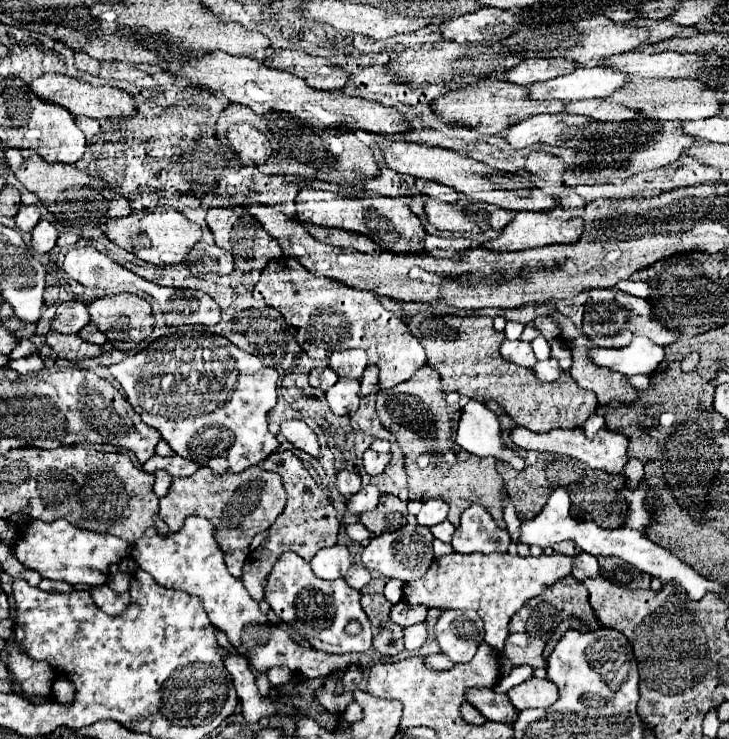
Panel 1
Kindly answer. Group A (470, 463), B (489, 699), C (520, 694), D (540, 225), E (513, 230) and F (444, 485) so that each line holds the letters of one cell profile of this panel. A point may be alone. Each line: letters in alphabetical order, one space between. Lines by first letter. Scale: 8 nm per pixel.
A F
B
C
D E

